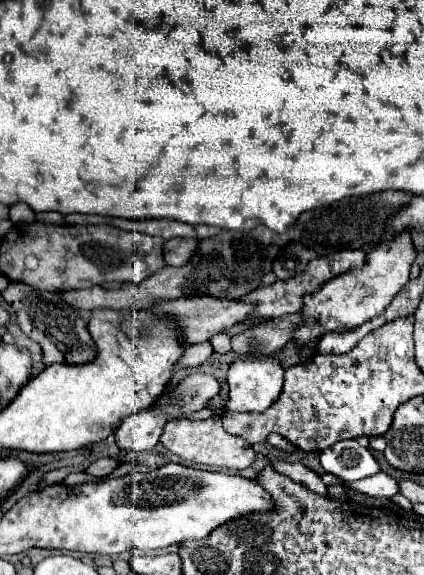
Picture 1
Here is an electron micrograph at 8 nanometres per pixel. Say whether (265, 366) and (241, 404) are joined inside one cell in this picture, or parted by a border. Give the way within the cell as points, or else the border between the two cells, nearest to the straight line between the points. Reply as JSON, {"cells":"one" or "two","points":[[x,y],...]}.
{"cells":"one","points":[[242,377],[242,391]]}

